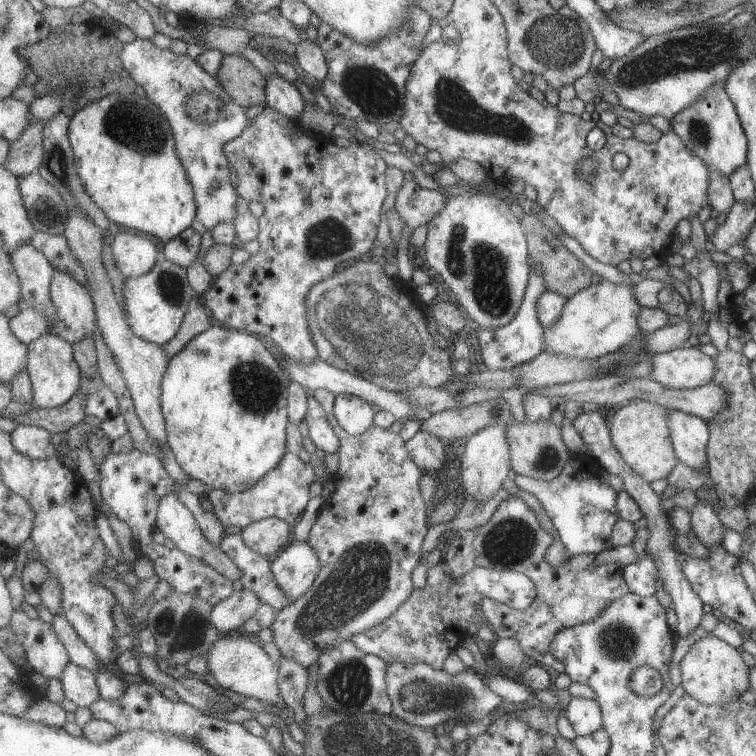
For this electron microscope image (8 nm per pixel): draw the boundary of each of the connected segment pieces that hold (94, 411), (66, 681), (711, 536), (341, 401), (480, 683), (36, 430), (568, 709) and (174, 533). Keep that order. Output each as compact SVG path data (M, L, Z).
M98 374L92 379L83 377L81 391L86 394L87 415L96 416L102 421L121 414L117 396Z
M70 662L63 671L60 681L67 697L81 707L87 707L101 698L96 674L82 666Z
M697 501L690 514L690 530L696 536L699 543L707 549L721 544L724 526L718 519L718 514L711 505Z
M341 393L336 396L333 414L349 434L359 436L375 426L376 411L374 403L358 396Z
M399 661L389 665L388 693L395 716L409 724L430 730L440 729L443 722L454 718L465 720L467 723L483 720L505 701L505 698L489 688L483 676L473 667L452 675L447 668L438 669L426 662L410 665Z
M17 425L12 432L12 442L17 450L32 459L46 459L55 455L52 432L37 425Z
M570 697L563 712L576 735L588 735L602 727L600 708L595 698Z
M178 491L165 495L160 500L156 520L157 528L161 529L168 538L177 546L177 550L185 551L191 556L196 556L216 568L221 574L239 584L244 575L237 563L221 548L217 548L206 536L200 527L196 516L181 502Z

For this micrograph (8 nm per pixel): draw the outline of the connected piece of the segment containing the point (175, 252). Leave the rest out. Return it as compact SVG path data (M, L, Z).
M189 227L178 237L164 243L163 254L170 261L187 269L197 260L199 248L201 248L201 235Z

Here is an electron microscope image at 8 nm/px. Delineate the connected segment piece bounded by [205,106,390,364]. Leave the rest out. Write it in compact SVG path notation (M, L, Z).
M267 106L263 112L255 117L247 128L231 142L224 146L225 152L228 153L230 164L233 171L236 172L238 179L236 189L239 196L245 198L249 202L260 202L264 206L263 215L260 220L260 233L258 241L262 244L261 252L252 255L249 260L240 265L232 264L220 277L214 279L213 286L206 292L206 304L212 311L215 323L231 327L243 332L248 332L257 336L269 336L276 346L281 349L286 358L296 360L298 363L312 363L312 360L319 359L319 349L313 340L311 328L309 326L307 298L308 292L314 284L320 283L322 280L328 279L335 274L337 266L343 264L345 260L360 260L367 257L367 252L373 250L375 240L377 240L377 230L381 224L381 212L383 212L383 204L390 195L387 190L387 162L383 160L383 156L379 154L376 148L363 143L350 144L347 148L335 145L335 141L327 135L319 135L311 133L302 128L300 123L293 121L282 112L275 110L273 107Z

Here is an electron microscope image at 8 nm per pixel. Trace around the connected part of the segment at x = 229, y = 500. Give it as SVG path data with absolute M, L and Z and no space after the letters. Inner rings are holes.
M288 452L281 459L280 465L269 471L255 487L247 491L232 493L223 489L210 489L210 502L215 514L225 526L239 526L241 529L251 523L277 517L286 520L294 527L303 516L311 498L311 484L315 480L315 468L311 462L303 462L298 455Z

